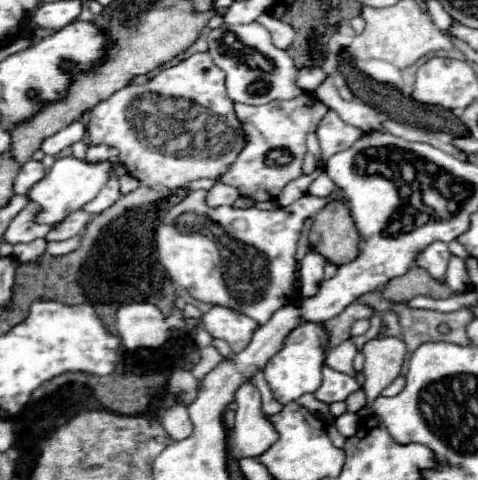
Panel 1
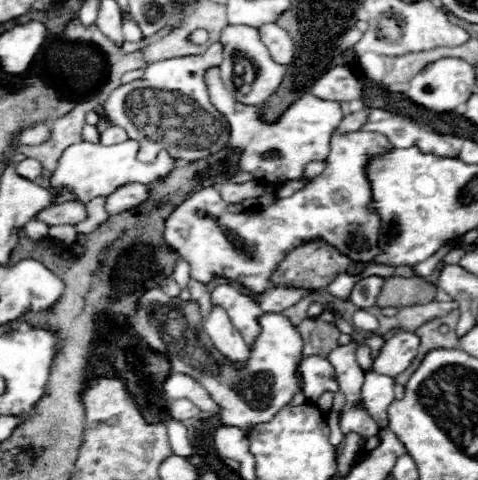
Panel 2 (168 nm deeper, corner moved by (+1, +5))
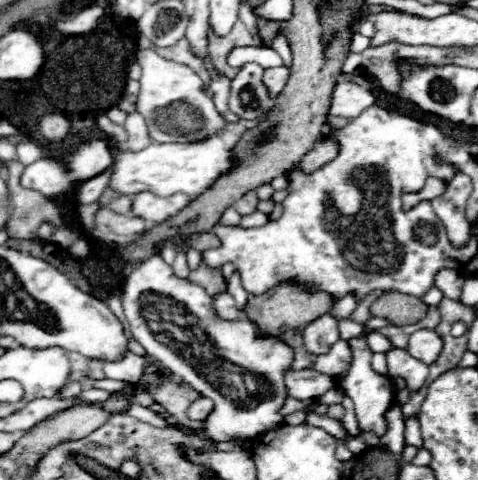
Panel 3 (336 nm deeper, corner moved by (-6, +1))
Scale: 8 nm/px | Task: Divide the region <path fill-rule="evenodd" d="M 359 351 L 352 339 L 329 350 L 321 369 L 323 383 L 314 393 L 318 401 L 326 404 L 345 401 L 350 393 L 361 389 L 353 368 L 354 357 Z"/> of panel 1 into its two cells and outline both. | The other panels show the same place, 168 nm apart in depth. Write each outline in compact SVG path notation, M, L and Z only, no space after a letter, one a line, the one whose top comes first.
M352 339L346 340L329 350L323 366L331 367L335 371L341 371L341 373L346 373L350 376L356 376L357 373L353 368L353 360L359 351Z
M323 366L321 375L323 375L323 383L314 393L314 397L320 402L334 404L335 402L345 401L350 393L361 389L361 385L357 384L355 376L335 371L331 367Z

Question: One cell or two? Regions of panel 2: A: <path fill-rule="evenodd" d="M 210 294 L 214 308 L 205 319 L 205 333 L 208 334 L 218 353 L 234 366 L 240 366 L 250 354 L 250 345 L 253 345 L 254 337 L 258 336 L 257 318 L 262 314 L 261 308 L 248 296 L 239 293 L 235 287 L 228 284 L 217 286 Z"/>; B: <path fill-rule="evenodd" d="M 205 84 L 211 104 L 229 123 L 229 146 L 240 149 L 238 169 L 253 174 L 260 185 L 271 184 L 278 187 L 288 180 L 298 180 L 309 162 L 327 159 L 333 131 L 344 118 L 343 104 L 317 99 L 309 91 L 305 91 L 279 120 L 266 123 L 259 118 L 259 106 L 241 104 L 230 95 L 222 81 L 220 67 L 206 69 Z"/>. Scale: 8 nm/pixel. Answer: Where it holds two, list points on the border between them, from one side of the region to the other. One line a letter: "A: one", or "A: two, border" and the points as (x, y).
A: two, border (214, 305), (219, 304), (225, 310), (232, 325), (249, 345)
B: one

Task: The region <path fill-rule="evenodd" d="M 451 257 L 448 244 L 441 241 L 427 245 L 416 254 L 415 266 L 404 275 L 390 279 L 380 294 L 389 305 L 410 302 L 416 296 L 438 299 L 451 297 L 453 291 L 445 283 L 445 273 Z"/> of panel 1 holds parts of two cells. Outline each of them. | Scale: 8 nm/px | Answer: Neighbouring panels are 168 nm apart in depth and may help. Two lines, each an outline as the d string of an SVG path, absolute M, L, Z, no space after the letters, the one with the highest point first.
M441 241L427 245L416 254L415 266L426 269L434 279L445 281L446 268L451 257L448 244Z
M412 266L404 275L390 279L379 292L389 305L410 302L416 296L447 299L453 294L445 281L434 279L426 269L418 266Z

